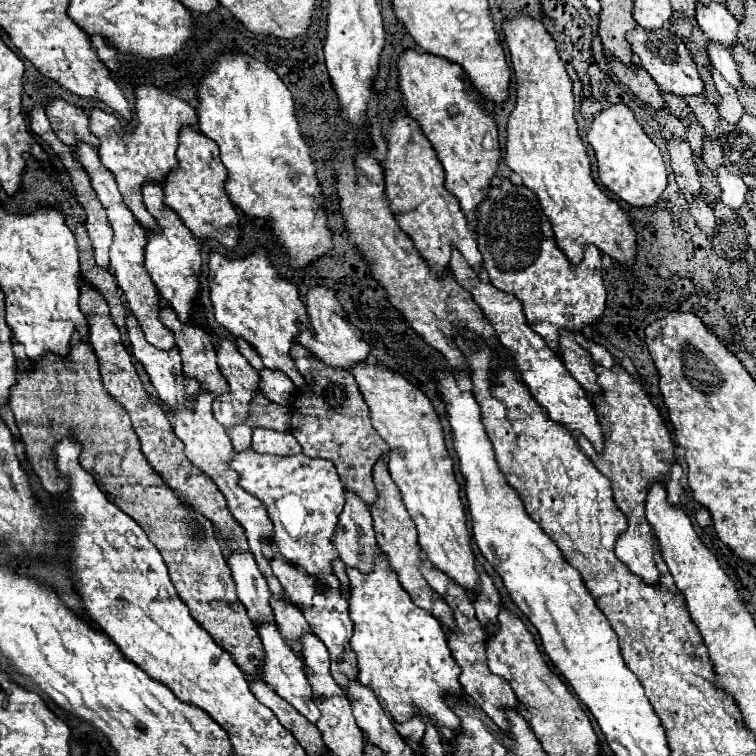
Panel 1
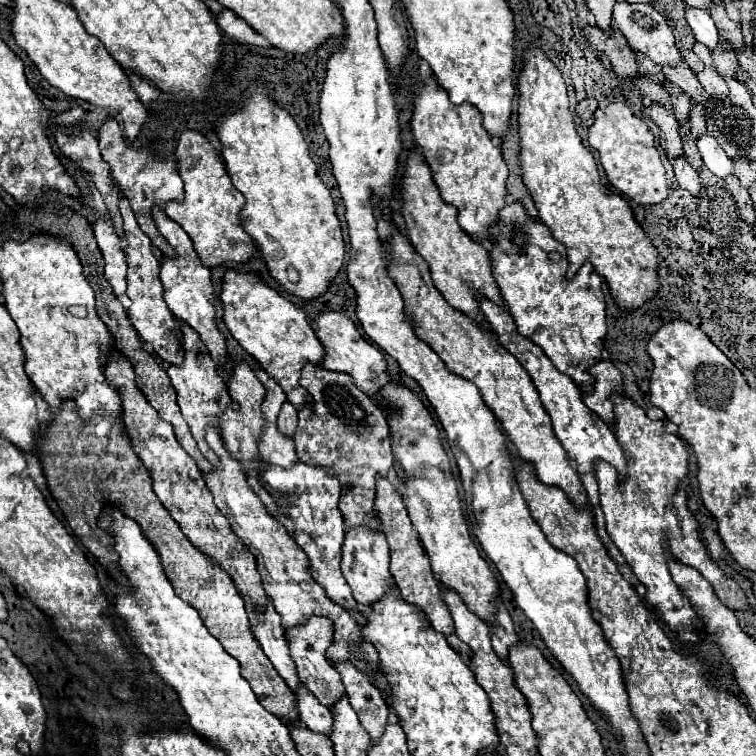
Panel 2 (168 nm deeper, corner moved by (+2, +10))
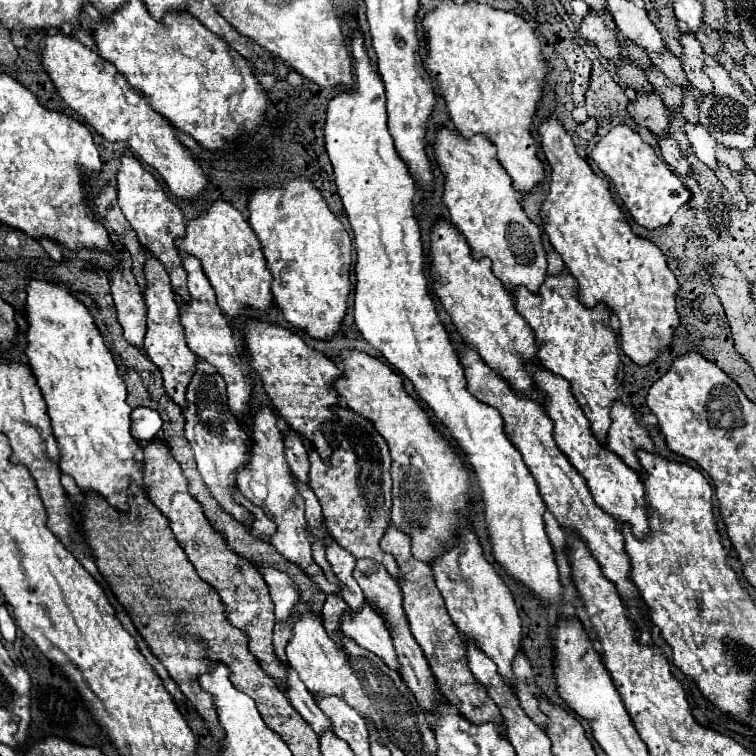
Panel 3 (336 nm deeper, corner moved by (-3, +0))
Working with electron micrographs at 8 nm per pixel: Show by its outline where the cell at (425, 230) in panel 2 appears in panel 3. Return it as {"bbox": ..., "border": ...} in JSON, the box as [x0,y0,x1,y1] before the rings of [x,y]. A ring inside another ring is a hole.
{"bbox":[431,221,545,405],"border":[[[447,221],[437,223],[431,233],[431,277],[435,281],[435,293],[443,309],[451,315],[463,343],[475,349],[517,395],[543,405],[545,395],[535,387],[533,375],[527,371],[527,365],[539,365],[531,327],[527,327],[527,321],[515,309],[511,293],[507,293],[503,283],[493,275],[491,261],[473,259],[463,235]]]}

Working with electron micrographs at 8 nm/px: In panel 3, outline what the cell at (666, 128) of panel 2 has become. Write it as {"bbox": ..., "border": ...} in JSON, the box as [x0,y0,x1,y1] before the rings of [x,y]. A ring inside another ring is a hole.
{"bbox":[627,93,669,137],"border":[[[637,93],[627,111],[637,125],[645,125],[657,137],[663,137],[669,129],[669,111],[655,93]]]}

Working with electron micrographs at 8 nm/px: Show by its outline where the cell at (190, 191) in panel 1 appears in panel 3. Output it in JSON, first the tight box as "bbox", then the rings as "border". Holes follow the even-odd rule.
{"bbox":[175,201,273,319],"border":[[[215,201],[207,211],[199,213],[197,219],[193,219],[187,225],[187,233],[183,239],[175,239],[175,247],[185,253],[185,255],[193,255],[201,261],[203,271],[211,283],[211,287],[215,289],[217,295],[217,303],[223,311],[223,315],[227,319],[237,319],[239,315],[243,315],[247,309],[257,309],[257,311],[269,311],[271,303],[273,303],[273,295],[271,295],[271,273],[265,267],[265,257],[259,245],[259,239],[255,237],[255,233],[251,231],[249,223],[243,219],[243,215],[227,201]]]}

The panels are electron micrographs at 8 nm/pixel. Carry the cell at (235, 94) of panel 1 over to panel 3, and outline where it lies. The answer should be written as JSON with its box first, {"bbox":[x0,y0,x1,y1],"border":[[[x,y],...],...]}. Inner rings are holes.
{"bbox":[247,177,351,341],"border":[[[303,177],[289,181],[285,187],[275,185],[251,193],[247,207],[251,213],[249,223],[261,243],[267,269],[273,275],[271,291],[277,307],[293,327],[305,331],[313,339],[331,341],[341,327],[351,291],[351,237],[343,223],[329,211],[321,193]]]}

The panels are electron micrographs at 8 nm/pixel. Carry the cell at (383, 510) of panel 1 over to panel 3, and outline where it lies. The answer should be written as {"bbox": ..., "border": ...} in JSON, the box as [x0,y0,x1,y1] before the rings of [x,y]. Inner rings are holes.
{"bbox":[381,525,505,735],"border":[[[389,525],[389,529],[385,531],[383,539],[381,539],[381,549],[385,553],[391,553],[397,559],[397,565],[401,569],[401,591],[403,591],[403,609],[405,609],[405,617],[409,621],[409,629],[415,637],[415,641],[419,643],[419,647],[423,649],[423,655],[431,667],[431,673],[437,681],[437,687],[441,691],[441,695],[447,699],[447,703],[451,703],[453,707],[459,709],[459,713],[479,725],[479,723],[495,723],[501,731],[501,735],[505,735],[505,725],[503,719],[499,715],[497,705],[489,699],[487,691],[475,681],[475,677],[469,671],[467,659],[465,659],[465,643],[457,631],[457,627],[453,625],[449,613],[445,611],[445,603],[443,597],[439,593],[439,589],[435,587],[435,579],[433,579],[433,571],[431,567],[427,567],[427,563],[411,559],[411,539],[409,535],[405,535],[403,531],[395,529],[395,525]]]}

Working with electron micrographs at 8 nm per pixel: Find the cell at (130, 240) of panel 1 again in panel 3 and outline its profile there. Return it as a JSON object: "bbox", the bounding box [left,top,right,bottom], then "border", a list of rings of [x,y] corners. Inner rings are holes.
{"bbox":[145,255,197,407],"border":[[[147,255],[145,263],[145,277],[147,277],[147,289],[145,289],[145,305],[147,305],[147,335],[145,335],[145,353],[151,357],[151,361],[159,367],[163,375],[163,387],[167,395],[181,407],[187,407],[187,385],[195,373],[197,355],[187,347],[183,325],[179,323],[179,305],[175,301],[175,293],[169,283],[169,275],[165,267],[151,255]]]}

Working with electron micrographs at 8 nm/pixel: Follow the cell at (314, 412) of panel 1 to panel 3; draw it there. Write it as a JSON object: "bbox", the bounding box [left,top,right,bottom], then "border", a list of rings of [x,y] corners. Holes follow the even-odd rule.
{"bbox":[309,407,401,579],"border":[[[339,407],[335,413],[339,415],[339,421],[333,423],[333,435],[337,435],[339,447],[327,463],[321,461],[315,449],[309,453],[311,489],[323,507],[325,527],[355,559],[373,559],[381,563],[393,579],[399,579],[401,573],[395,559],[379,547],[379,539],[389,525],[391,513],[391,457],[387,443],[379,433],[375,433],[373,423],[367,423],[367,419],[355,411]]]}

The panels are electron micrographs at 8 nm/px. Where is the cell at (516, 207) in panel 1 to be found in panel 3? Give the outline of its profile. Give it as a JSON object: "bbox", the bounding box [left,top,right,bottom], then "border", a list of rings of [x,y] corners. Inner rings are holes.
{"bbox":[515,273,621,443],"border":[[[563,273],[559,277],[549,275],[539,289],[539,295],[533,295],[525,287],[515,291],[515,307],[523,315],[523,319],[535,331],[535,341],[539,347],[539,359],[545,369],[567,379],[571,383],[571,393],[581,405],[585,417],[591,421],[593,435],[607,443],[607,429],[611,425],[611,405],[621,399],[619,395],[619,349],[617,335],[611,329],[609,317],[611,313],[605,305],[597,305],[593,309],[585,307],[577,295],[577,283],[571,273]]]}

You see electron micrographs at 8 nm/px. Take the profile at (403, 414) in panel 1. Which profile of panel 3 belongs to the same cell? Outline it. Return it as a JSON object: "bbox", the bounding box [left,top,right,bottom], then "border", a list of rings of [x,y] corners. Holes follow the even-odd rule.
{"bbox":[433,527,521,687],"border":[[[465,527],[461,531],[459,543],[433,561],[433,577],[437,589],[445,599],[445,607],[455,627],[465,635],[465,641],[473,641],[495,665],[499,667],[499,675],[505,679],[509,687],[515,687],[515,677],[511,671],[511,663],[515,655],[521,651],[521,619],[517,613],[517,605],[507,587],[503,587],[501,577],[495,573],[493,565],[489,565],[483,557],[481,545],[473,531]]]}

